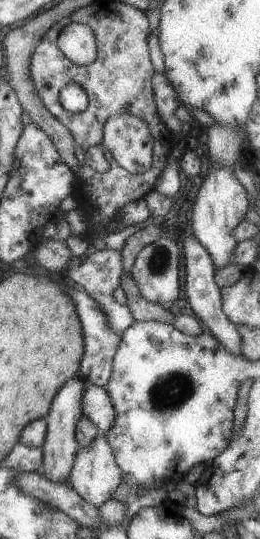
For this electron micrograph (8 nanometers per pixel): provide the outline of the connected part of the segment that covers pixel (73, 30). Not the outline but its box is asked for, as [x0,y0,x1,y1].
[58,23,96,65]

